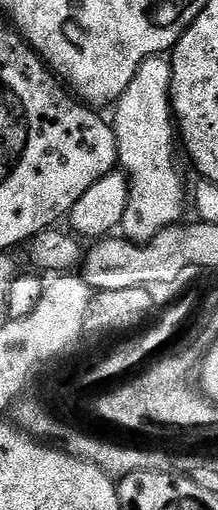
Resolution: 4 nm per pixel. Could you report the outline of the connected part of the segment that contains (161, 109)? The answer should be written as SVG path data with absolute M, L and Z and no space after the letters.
M168 56L146 57L139 67L135 79L123 91L112 110L111 124L116 132L117 157L120 168L129 178L129 199L127 210L121 220L120 232L128 241L145 244L161 230L178 224L185 209L187 211L187 189L184 189L181 177L175 167L173 137L175 139L175 118L169 100L169 88L173 78L173 62Z

